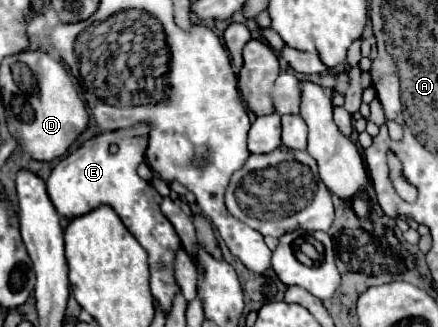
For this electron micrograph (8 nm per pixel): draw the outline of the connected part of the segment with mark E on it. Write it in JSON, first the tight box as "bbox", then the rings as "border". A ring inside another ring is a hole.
{"bbox":[46,123,180,311],"border":[[[136,123],[128,129],[118,129],[110,133],[96,135],[84,141],[74,153],[66,155],[50,173],[46,187],[48,195],[56,207],[56,211],[68,219],[84,215],[94,207],[106,203],[110,205],[128,231],[138,239],[138,243],[146,249],[150,261],[150,289],[158,307],[170,311],[172,297],[178,293],[174,283],[174,253],[180,247],[180,239],[170,225],[170,221],[160,211],[160,193],[152,187],[152,183],[138,177],[136,167],[144,161],[144,153],[148,147],[150,123]],[[110,143],[118,145],[118,153],[112,155],[108,151]]]}

